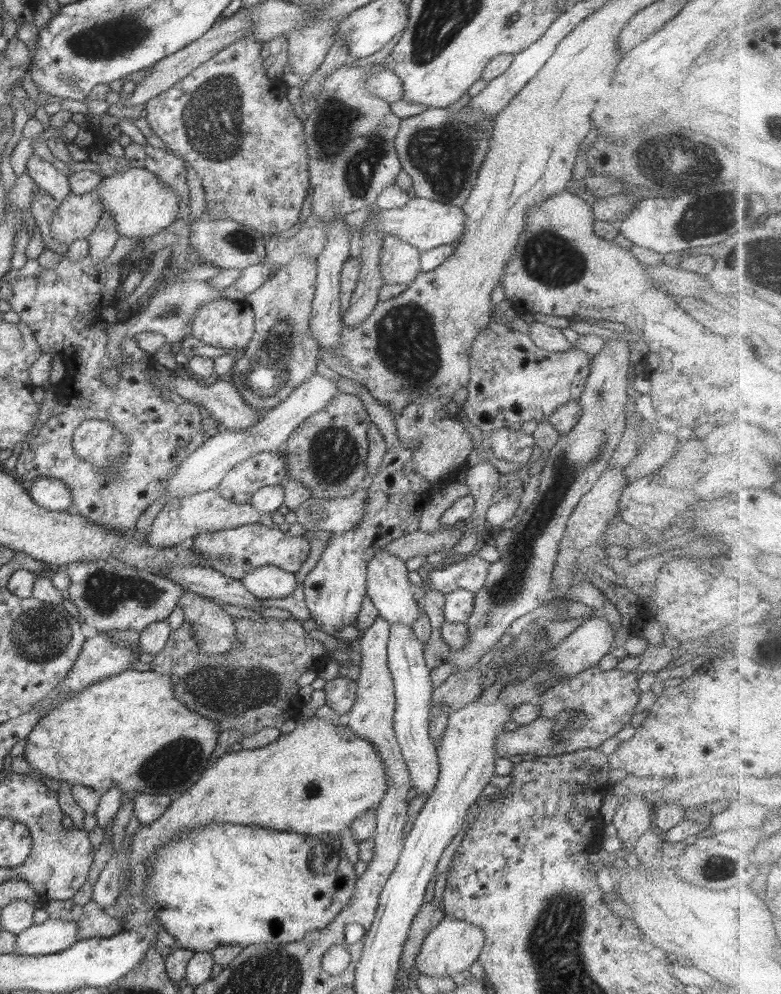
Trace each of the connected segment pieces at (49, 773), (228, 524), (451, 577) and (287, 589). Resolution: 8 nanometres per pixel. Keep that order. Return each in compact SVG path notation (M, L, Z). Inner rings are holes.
M126 669L119 675L114 675L104 680L89 684L82 690L72 693L67 699L62 699L55 704L47 713L44 713L36 726L29 732L25 738L23 758L28 764L38 770L40 775L52 778L52 780L64 781L70 786L81 785L102 794L112 788L128 793L137 791L143 794L166 794L171 798L179 798L186 789L190 789L202 776L203 772L212 764L209 761L212 751L218 742L218 726L212 722L212 719L200 716L195 710L190 710L184 706L175 696L172 696L173 681L169 674L158 674L157 672L140 671Z
M218 489L194 493L181 499L168 501L160 510L147 534L150 546L168 548L187 544L197 534L206 531L221 531L237 526L260 523L263 514L250 503L236 504L224 498Z
M469 555L467 559L449 565L435 565L424 588L439 590L446 595L456 589L475 593L484 586L489 566L490 563L478 555Z
M272 565L255 568L238 582L260 599L283 599L292 594L298 586L295 573Z

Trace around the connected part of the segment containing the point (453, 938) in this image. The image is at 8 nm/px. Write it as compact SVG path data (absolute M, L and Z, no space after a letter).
M446 915L440 924L426 936L415 958L418 972L429 976L446 976L453 978L458 972L464 972L478 961L485 941L484 931L459 919Z

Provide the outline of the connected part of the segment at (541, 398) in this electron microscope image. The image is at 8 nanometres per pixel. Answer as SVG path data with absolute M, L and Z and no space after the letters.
M491 322L474 338L470 349L470 379L468 397L464 402L463 415L476 425L481 432L495 432L512 426L515 422L535 420L537 423L548 422L549 416L563 404L577 398L583 393L586 378L590 375L590 356L585 350L576 346L562 352L549 351L534 345L528 335L511 329L504 322Z

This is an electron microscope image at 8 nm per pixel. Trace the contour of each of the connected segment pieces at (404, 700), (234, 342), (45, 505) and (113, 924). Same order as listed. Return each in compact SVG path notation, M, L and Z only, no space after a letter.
M392 623L389 631L387 661L395 688L395 713L393 716L395 737L409 770L410 786L416 789L418 796L428 798L434 792L439 778L437 747L434 746L429 734L431 696L433 693L432 681L430 680L431 670L426 667L423 644L414 634L412 627L402 623Z
M220 298L198 309L192 320L190 337L214 348L222 348L226 352L232 349L245 349L254 335L254 324L254 311L245 299L240 302Z
M59 478L33 479L27 484L28 494L40 508L50 511L68 511L73 498L67 484Z
M94 899L89 900L84 906L84 913L77 922L79 940L94 937L111 937L122 932L123 926L112 914L104 914Z

